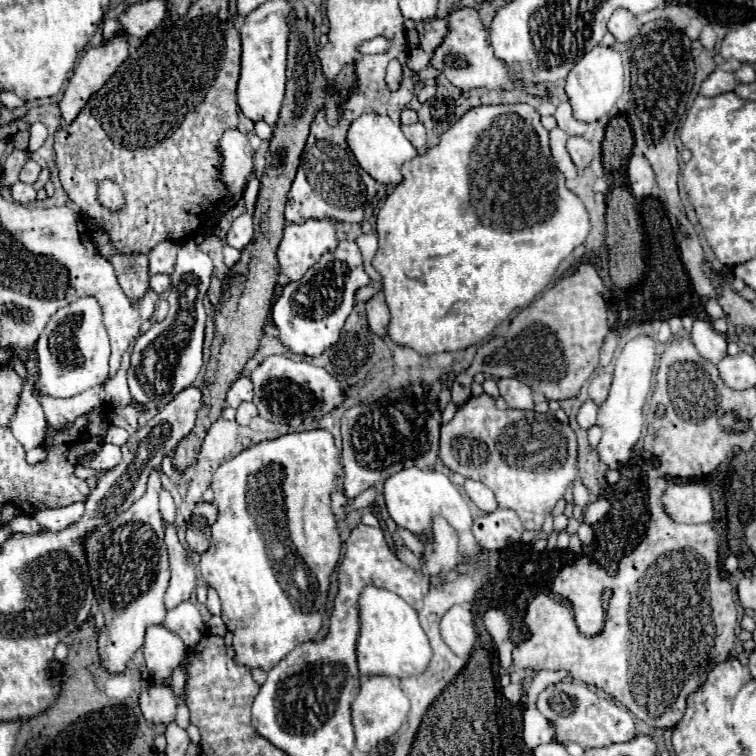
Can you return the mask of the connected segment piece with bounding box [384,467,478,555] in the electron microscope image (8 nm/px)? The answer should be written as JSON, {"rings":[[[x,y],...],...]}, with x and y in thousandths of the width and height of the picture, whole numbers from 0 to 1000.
{"rings":[[[534,620],[508,639],[508,665],[516,679],[516,684],[524,689],[524,694],[545,702],[548,708],[556,708],[569,700],[571,681],[585,681],[606,705],[608,705],[608,729],[616,734],[632,731],[632,718],[624,708],[624,679],[614,657],[608,655],[608,647],[582,623],[577,620]]]}

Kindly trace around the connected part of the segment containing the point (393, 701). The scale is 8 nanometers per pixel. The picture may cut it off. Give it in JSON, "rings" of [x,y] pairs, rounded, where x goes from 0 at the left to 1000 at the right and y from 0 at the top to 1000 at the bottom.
{"rings":[[[492,893],[481,898],[476,903],[474,922],[466,930],[466,959],[468,959],[468,972],[471,972],[471,991],[489,993],[500,983],[511,980],[516,972],[521,972],[532,962],[540,940],[542,940],[542,927],[519,896]]]}

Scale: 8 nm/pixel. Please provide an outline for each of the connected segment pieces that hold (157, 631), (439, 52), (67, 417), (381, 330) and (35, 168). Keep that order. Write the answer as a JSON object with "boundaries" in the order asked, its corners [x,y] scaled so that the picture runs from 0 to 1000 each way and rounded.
{"boundaries":[[[[217,827],[196,829],[190,848],[190,872],[201,898],[222,898],[243,866],[246,856],[233,837]]],[[[603,9],[593,17],[590,28],[593,28],[593,44],[590,44],[587,54],[582,57],[582,62],[577,62],[577,67],[571,70],[569,89],[585,94],[598,112],[603,112],[608,118],[640,115],[648,120],[688,118],[688,120],[693,120],[698,126],[709,126],[709,128],[730,126],[730,120],[720,110],[693,110],[693,107],[680,104],[677,97],[672,94],[672,89],[667,89],[667,83],[661,83],[661,78],[656,78],[651,60],[648,60],[648,44],[627,9]]],[[[45,509],[45,520],[50,525],[50,530],[58,538],[61,546],[61,560],[74,567],[74,570],[85,570],[93,567],[98,562],[98,557],[111,549],[116,541],[124,541],[127,536],[138,533],[138,512],[122,512],[95,528],[71,528],[71,525],[56,525],[50,520],[50,509]]],[[[505,385],[497,388],[487,401],[484,401],[484,417],[487,417],[487,430],[489,438],[505,448],[513,448],[513,427],[516,427],[516,411],[508,398]]],[[[37,210],[34,218],[32,218],[29,226],[26,226],[26,239],[29,239],[29,242],[48,242],[53,226],[56,226],[56,221],[53,221],[45,210]]]]}

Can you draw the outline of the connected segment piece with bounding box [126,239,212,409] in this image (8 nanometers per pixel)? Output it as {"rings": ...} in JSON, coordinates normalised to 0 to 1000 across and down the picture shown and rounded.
{"rings":[[[243,316],[235,321],[235,340],[230,361],[225,364],[228,380],[222,385],[225,411],[217,425],[204,427],[193,440],[180,446],[172,488],[169,512],[175,533],[190,541],[220,538],[238,517],[251,512],[267,485],[267,451],[270,451],[270,403],[267,396],[278,380],[280,345],[265,332],[257,316]]]}

